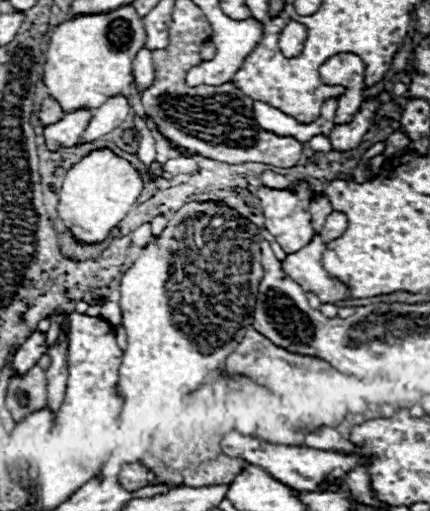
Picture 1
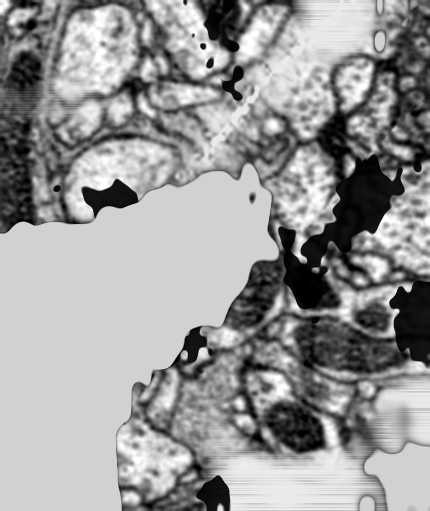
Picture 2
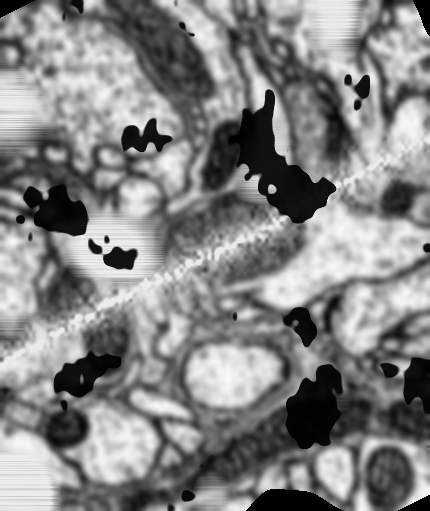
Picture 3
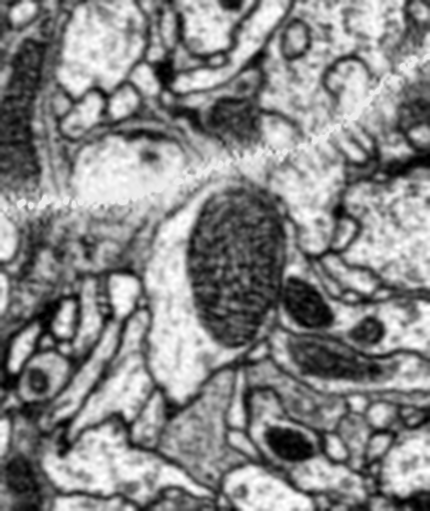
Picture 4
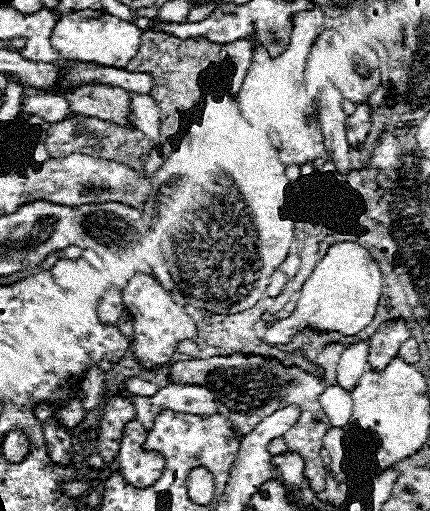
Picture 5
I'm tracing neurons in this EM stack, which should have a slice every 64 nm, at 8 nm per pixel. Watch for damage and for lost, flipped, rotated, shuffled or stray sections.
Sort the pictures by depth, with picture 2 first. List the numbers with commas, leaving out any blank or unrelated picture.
2, 4, 5, 1, 3

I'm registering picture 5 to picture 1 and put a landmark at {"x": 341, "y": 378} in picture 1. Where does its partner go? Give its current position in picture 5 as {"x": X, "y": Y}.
{"x": 44, "y": 191}

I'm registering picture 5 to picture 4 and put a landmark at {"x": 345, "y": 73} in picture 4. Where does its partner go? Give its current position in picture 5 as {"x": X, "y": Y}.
{"x": 144, "y": 468}

